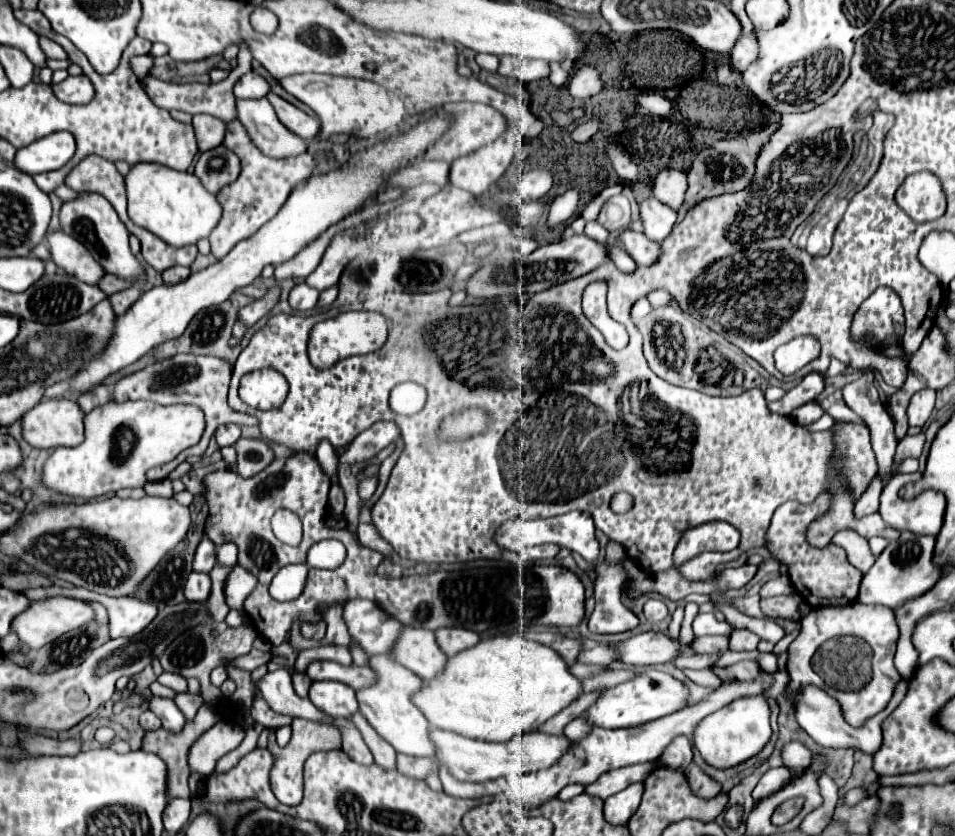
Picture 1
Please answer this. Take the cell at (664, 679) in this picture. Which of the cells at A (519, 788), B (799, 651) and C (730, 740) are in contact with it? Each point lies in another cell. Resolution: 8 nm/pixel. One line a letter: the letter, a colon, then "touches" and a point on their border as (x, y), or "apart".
A: touches (641, 724)
B: apart
C: apart

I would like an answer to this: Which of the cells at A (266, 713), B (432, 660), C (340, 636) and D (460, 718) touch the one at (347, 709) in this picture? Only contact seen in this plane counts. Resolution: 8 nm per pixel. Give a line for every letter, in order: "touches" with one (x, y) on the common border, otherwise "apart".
A: apart
B: apart
C: apart
D: apart

